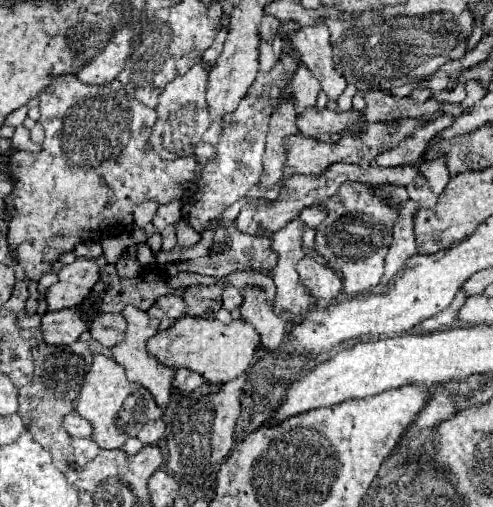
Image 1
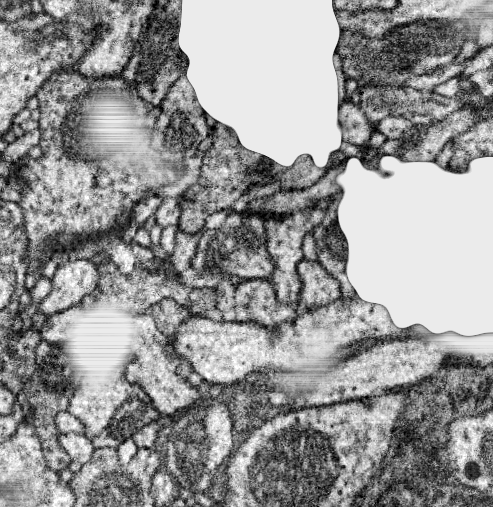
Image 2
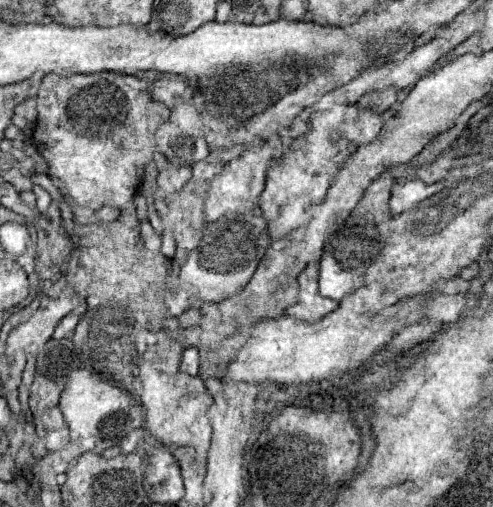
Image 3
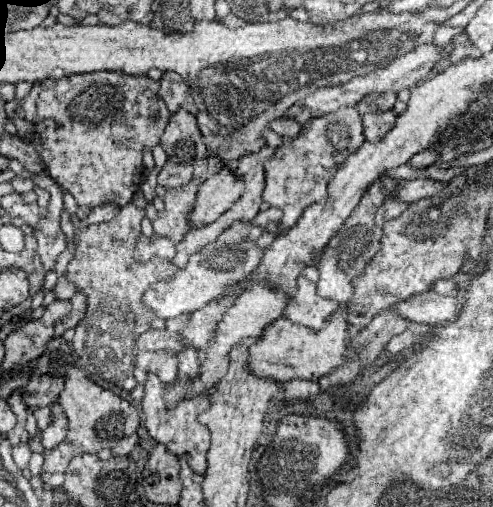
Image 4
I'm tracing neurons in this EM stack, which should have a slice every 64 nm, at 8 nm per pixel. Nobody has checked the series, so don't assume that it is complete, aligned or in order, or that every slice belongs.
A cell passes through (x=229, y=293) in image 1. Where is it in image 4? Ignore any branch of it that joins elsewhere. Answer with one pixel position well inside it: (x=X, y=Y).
(x=177, y=325)

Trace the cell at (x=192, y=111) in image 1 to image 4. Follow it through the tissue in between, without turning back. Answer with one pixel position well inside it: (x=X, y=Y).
(x=182, y=141)

